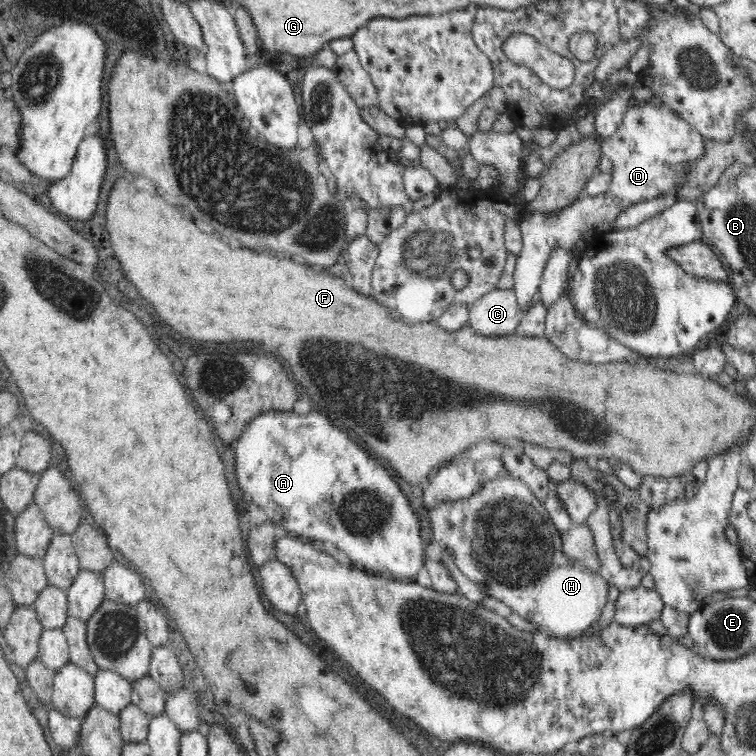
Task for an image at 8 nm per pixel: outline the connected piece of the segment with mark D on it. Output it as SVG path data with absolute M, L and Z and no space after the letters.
M648 102L629 106L620 126L617 126L616 132L611 137L602 140L600 144L600 151L614 165L611 173L612 182L606 193L596 194L595 197L579 196L576 202L549 213L536 213L536 211L528 213L525 209L521 211L519 226L520 232L522 232L523 245L513 272L513 289L520 308L526 310L530 306L532 298L538 292L542 282L543 270L550 254L552 254L552 250L560 247L569 251L572 245L576 244L587 231L601 230L604 224L612 224L613 219L627 206L668 193L674 193L674 196L677 197L677 190L685 183L687 166L703 155L704 145L705 138L700 132L676 114L676 111L668 105L664 105L662 102L656 105Z

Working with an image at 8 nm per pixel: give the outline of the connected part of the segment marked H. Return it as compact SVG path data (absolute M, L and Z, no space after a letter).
M505 474L499 475L497 478L492 478L491 480L484 481L483 486L469 496L469 498L463 498L460 500L450 500L440 501L433 509L429 510L429 518L431 524L431 530L433 532L433 541L437 541L447 552L455 562L455 565L470 581L474 581L480 587L484 587L484 590L488 591L488 594L492 598L501 599L501 601L512 608L512 610L524 619L530 621L530 623L537 625L539 632L544 632L544 634L552 635L554 637L570 638L582 635L584 630L588 630L594 622L596 622L602 614L606 602L608 602L608 587L609 584L606 582L605 578L602 578L602 574L599 572L594 572L581 564L570 560L562 552L562 534L556 529L554 521L550 519L544 503L540 502L535 496L530 488L526 486L526 483L518 478L514 478Z

